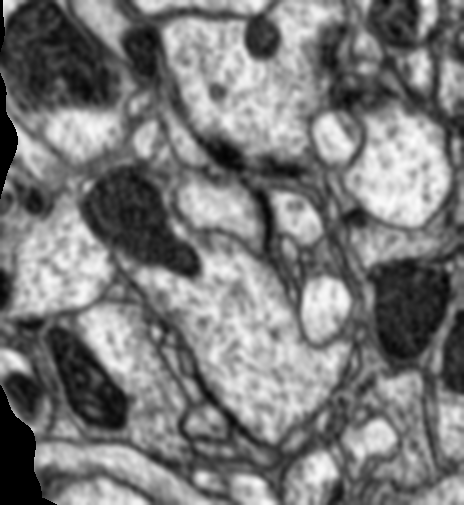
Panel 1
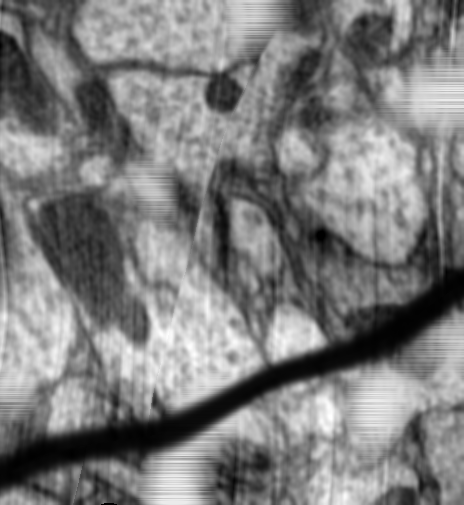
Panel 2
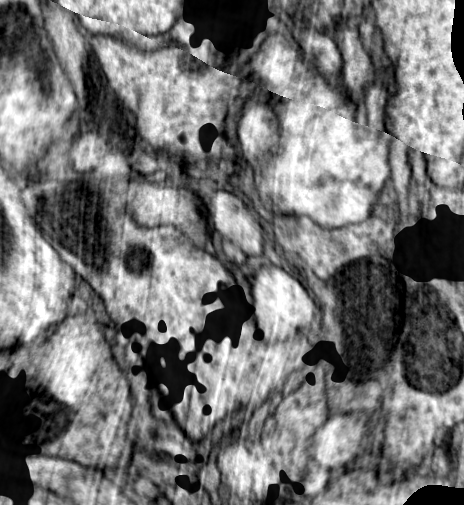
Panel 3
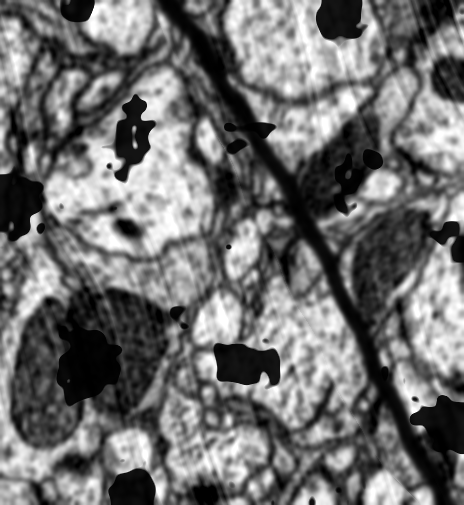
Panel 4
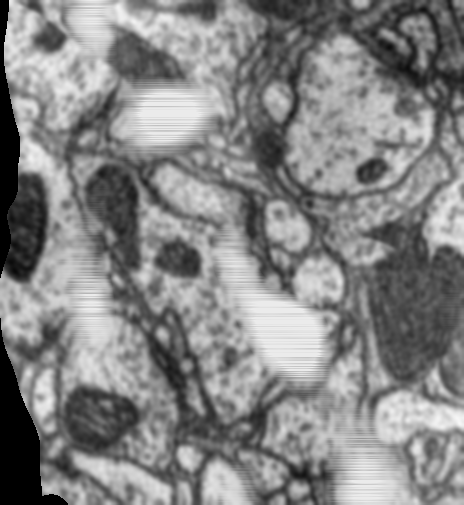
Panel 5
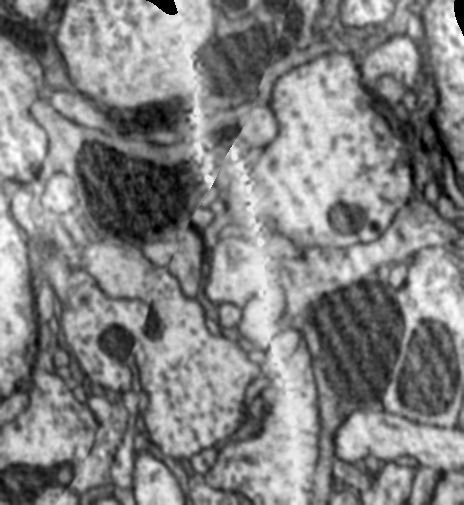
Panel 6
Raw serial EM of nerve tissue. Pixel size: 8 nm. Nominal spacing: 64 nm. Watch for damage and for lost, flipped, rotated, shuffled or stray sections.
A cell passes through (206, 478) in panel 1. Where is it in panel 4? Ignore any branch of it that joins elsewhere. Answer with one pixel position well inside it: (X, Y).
(352, 487)

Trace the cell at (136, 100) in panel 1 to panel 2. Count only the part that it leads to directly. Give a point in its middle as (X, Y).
(82, 142)

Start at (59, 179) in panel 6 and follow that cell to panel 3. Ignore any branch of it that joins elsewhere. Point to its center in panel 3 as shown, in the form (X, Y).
(88, 152)

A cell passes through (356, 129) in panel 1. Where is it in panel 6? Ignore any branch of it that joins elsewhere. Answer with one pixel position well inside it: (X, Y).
(259, 126)

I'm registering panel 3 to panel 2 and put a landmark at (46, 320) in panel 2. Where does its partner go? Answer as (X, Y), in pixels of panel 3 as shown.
(42, 278)

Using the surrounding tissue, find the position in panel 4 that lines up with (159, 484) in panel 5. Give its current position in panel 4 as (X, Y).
(381, 476)

